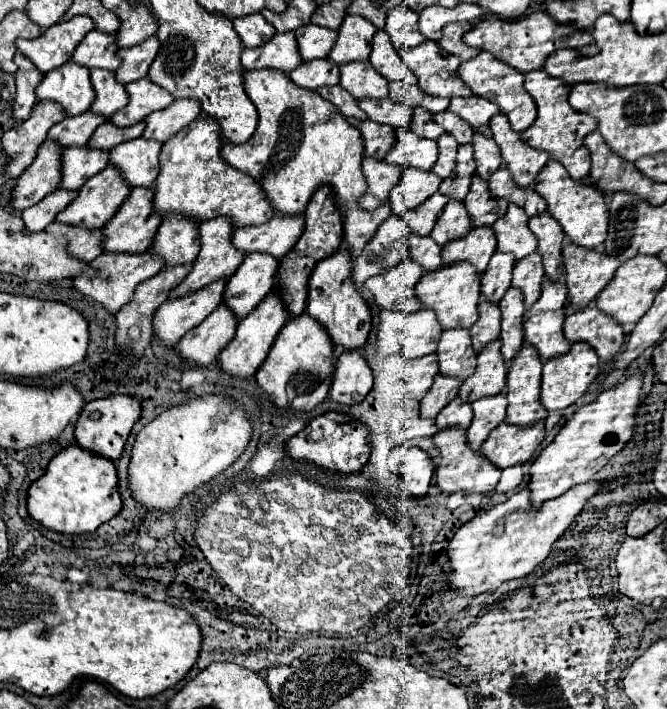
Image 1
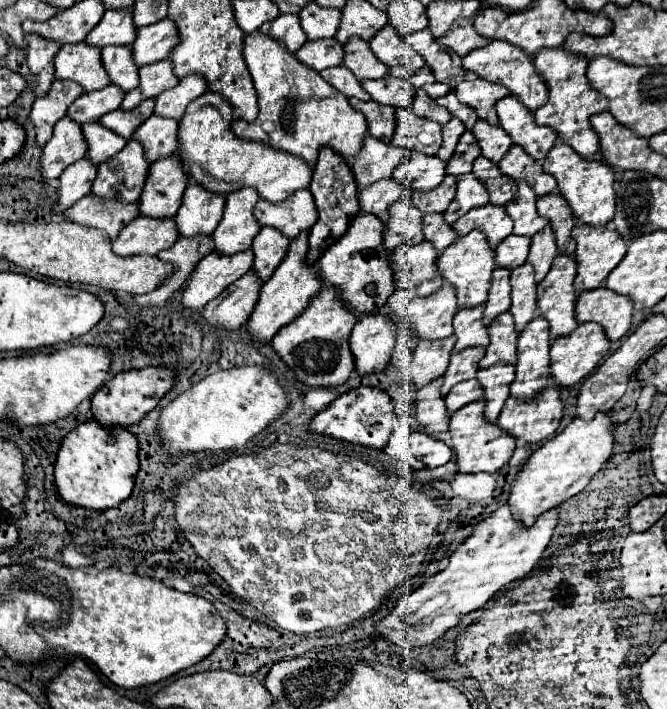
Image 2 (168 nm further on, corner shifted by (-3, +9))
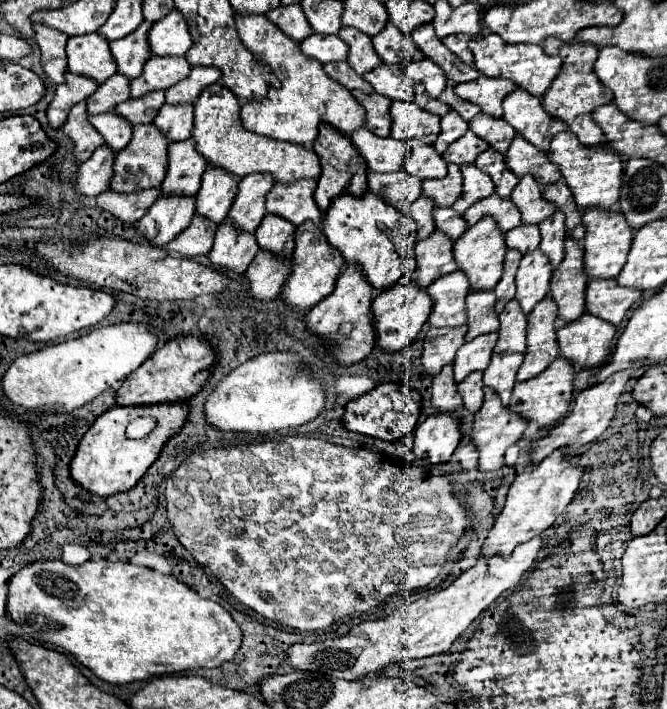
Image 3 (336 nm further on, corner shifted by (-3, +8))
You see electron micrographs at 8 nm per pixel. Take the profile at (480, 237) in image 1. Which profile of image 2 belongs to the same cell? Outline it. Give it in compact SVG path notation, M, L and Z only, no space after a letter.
M483 205L479 209L471 209L469 213L465 213L459 221L453 223L453 229L459 237L477 229L485 233L489 247L495 249L505 237L511 235L513 225L511 225L511 217L507 217L503 207Z

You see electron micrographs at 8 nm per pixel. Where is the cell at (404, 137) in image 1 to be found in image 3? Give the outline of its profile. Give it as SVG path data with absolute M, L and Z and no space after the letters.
M399 102L391 104L391 136L397 140L423 140L433 144L439 136L439 116L423 110L415 102Z

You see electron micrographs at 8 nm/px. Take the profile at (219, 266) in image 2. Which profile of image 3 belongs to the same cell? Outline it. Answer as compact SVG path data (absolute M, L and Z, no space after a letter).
M225 218L217 228L215 244L209 252L209 260L229 270L245 272L257 252L259 246L255 236L243 234L243 230L235 230L235 224L229 218Z

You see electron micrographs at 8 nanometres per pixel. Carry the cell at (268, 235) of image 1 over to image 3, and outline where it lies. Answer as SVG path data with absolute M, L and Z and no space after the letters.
M299 180L291 186L281 186L279 182L273 184L271 192L267 194L267 212L279 214L291 224L299 226L305 220L321 224L321 210L315 206L315 186L317 180Z

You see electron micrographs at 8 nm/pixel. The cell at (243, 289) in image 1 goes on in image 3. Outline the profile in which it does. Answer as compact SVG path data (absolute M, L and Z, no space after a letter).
M265 214L263 222L255 230L255 236L263 250L271 250L281 256L293 254L295 226L291 226L291 222L285 222L285 218L279 218L275 214Z

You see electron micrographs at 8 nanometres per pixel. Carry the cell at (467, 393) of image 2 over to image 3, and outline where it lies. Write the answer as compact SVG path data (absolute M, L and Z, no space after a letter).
M471 372L463 382L459 382L459 394L467 410L477 412L483 406L483 372Z

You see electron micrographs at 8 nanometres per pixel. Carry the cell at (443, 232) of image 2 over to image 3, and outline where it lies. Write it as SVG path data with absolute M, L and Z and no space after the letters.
M437 206L433 210L433 218L435 218L437 230L443 230L453 240L457 240L467 230L465 218L461 214L455 214L453 208L441 208L441 206Z

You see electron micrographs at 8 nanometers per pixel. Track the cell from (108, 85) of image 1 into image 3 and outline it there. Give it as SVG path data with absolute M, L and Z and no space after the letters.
M143 22L135 34L129 34L127 38L111 42L111 52L117 62L117 70L125 74L129 80L137 78L145 66L145 62L151 56L151 50L147 50L147 30L153 24Z

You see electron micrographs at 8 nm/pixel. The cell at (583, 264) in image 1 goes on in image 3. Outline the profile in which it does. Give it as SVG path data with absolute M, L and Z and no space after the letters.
M587 210L583 214L583 224L587 228L587 234L583 238L585 274L589 278L617 278L627 262L635 230L627 226L627 220L623 214L619 214L619 210Z

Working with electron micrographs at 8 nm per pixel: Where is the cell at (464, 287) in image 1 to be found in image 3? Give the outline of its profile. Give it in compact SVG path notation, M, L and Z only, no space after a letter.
M483 218L475 226L469 226L467 232L455 242L453 254L459 270L465 272L465 276L471 282L471 290L493 290L503 274L503 260L505 260L507 244L505 234L499 230L497 222L493 218Z

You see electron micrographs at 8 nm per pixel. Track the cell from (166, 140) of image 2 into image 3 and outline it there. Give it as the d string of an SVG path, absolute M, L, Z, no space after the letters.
M163 104L159 114L153 122L165 136L173 142L191 138L191 126L193 126L193 104L185 106L171 106Z

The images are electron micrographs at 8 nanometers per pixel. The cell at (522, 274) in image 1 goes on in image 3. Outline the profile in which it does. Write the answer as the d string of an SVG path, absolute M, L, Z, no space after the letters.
M555 212L551 218L539 222L541 228L541 250L549 256L551 266L557 268L559 262L563 262L563 250L565 250L565 236L567 236L567 228L565 228L565 214L563 212Z

